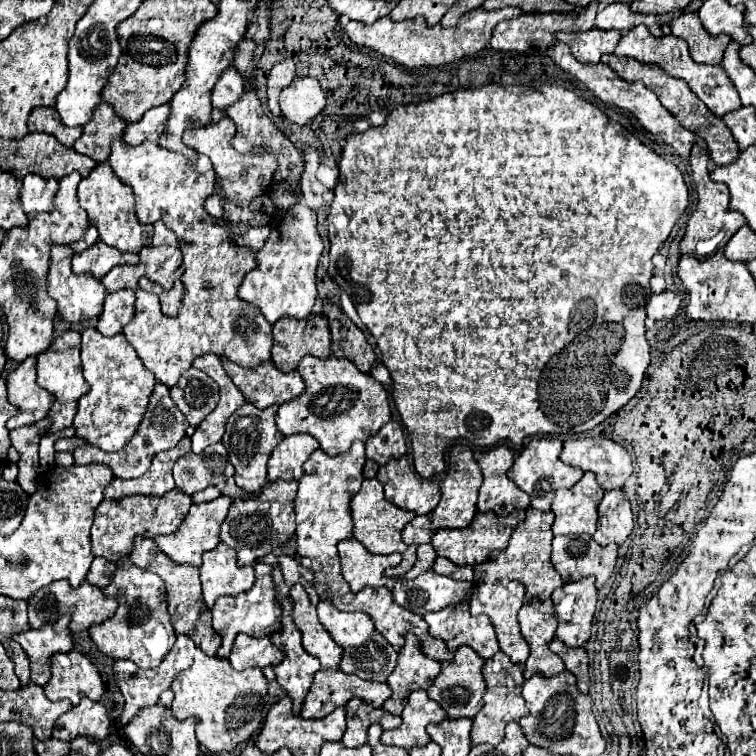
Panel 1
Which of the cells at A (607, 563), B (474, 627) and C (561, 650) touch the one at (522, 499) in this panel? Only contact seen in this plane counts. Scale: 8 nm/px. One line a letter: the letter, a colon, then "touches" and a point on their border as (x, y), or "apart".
A: apart
B: apart
C: apart

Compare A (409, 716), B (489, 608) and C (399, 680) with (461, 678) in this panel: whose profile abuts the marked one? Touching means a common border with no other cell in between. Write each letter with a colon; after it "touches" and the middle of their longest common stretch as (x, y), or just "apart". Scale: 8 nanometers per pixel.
A: touches (438, 703)
B: apart
C: touches (434, 678)

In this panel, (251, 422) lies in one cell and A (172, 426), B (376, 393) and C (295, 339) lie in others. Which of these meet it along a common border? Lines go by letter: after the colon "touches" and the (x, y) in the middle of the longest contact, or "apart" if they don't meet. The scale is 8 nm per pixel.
A: apart
B: touches (275, 423)
C: apart

